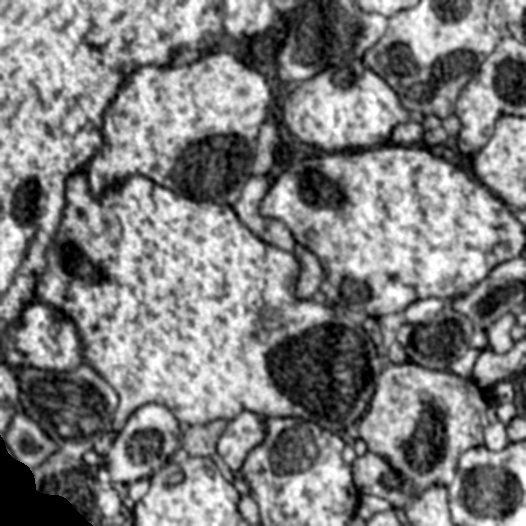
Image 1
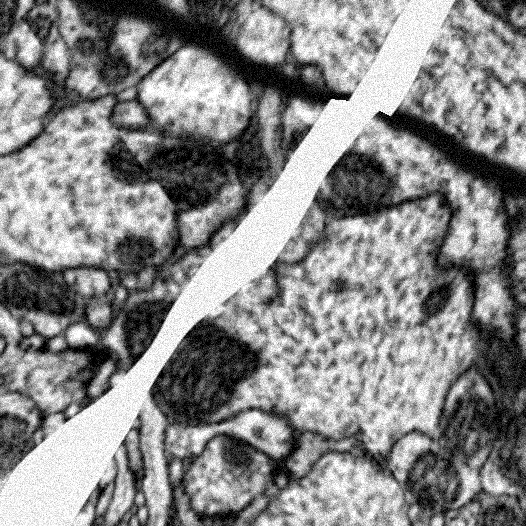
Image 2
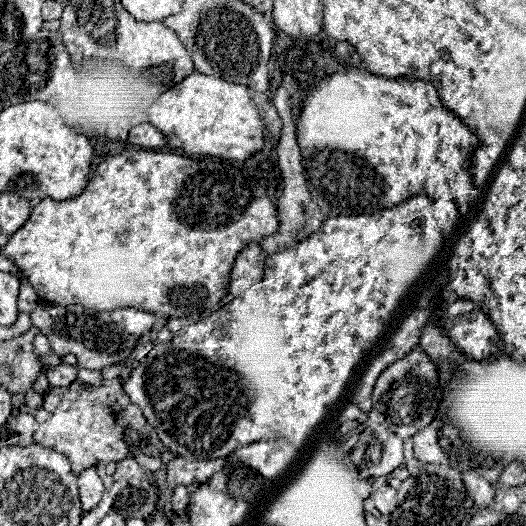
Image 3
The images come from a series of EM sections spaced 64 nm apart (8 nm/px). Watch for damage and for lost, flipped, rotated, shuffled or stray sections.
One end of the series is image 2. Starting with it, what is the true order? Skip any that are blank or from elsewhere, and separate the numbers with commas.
2, 3, 1

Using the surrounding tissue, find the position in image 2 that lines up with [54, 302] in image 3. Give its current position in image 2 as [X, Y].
[2, 260]

